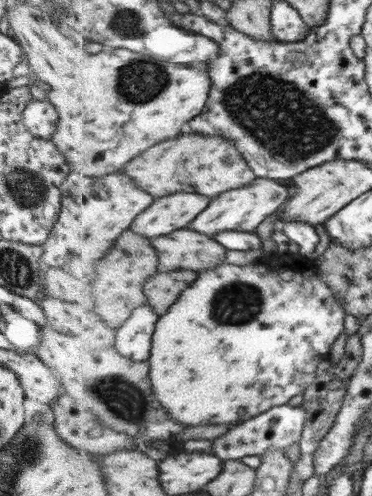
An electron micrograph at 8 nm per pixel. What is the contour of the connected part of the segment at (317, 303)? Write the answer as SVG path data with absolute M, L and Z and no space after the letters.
M224 263L211 270L201 272L197 284L194 283L193 288L183 292L181 300L177 300L177 304L173 304L165 316L160 316L159 322L156 324L156 334L153 337L153 356L148 361L151 366L150 376L153 380L151 382L153 392L155 392L157 400L161 400L161 404L167 410L167 414L171 416L171 420L175 420L177 424L207 426L207 424L242 423L271 410L273 407L287 404L297 394L305 394L307 387L319 378L315 373L317 366L327 359L329 352L331 352L331 346L343 334L343 330L345 330L343 304L341 300L337 300L332 289L320 278L319 273L313 272L313 269L309 271L309 274L306 274L303 269L275 270L272 266L260 264L237 266Z

